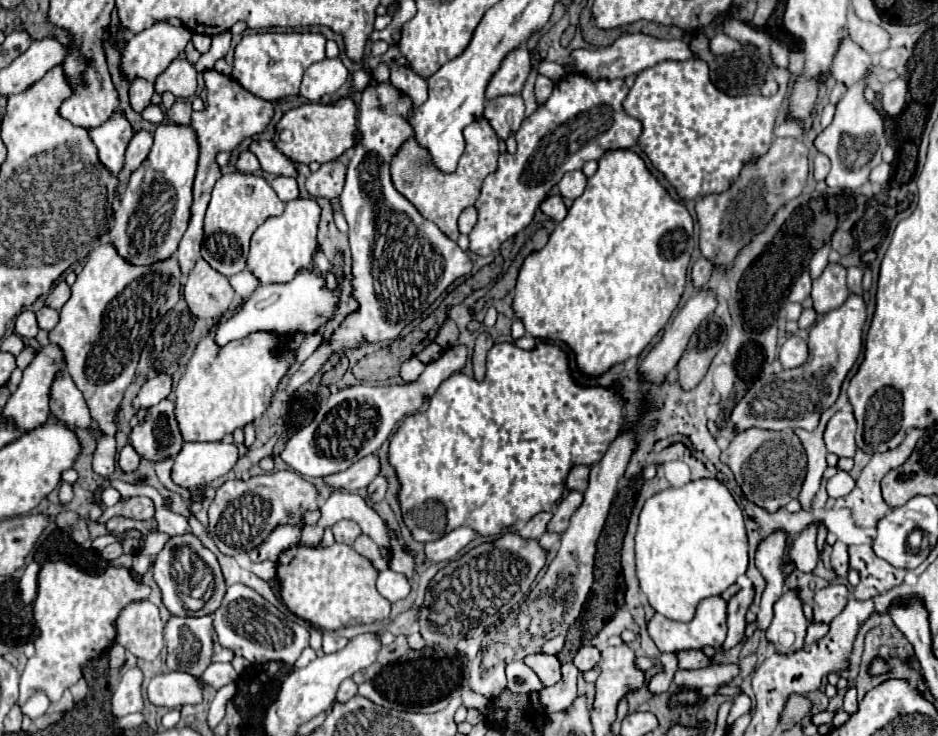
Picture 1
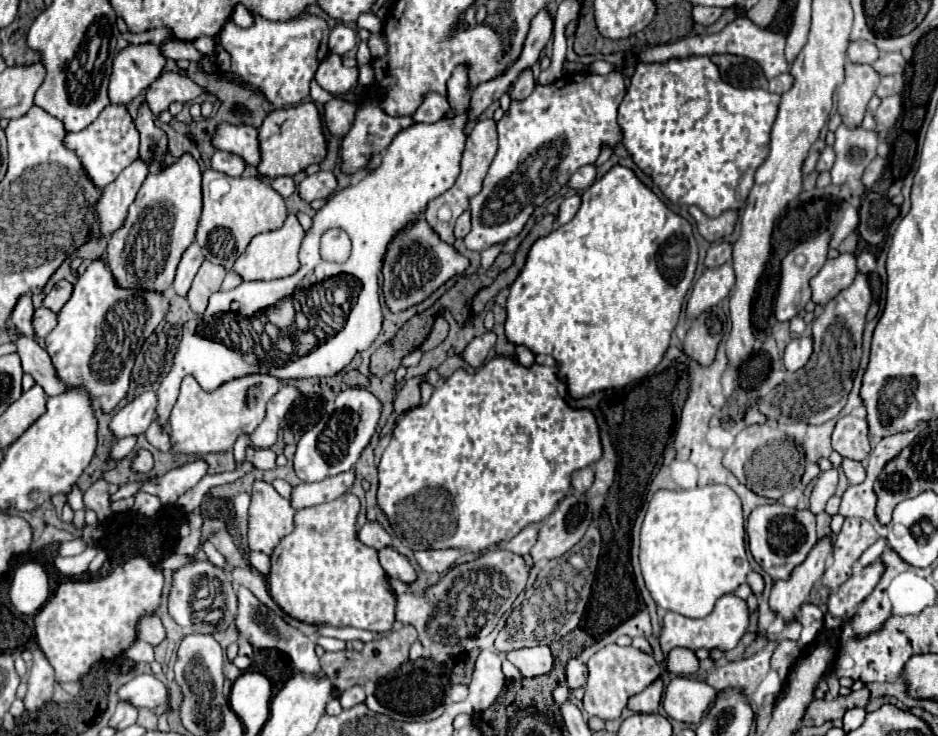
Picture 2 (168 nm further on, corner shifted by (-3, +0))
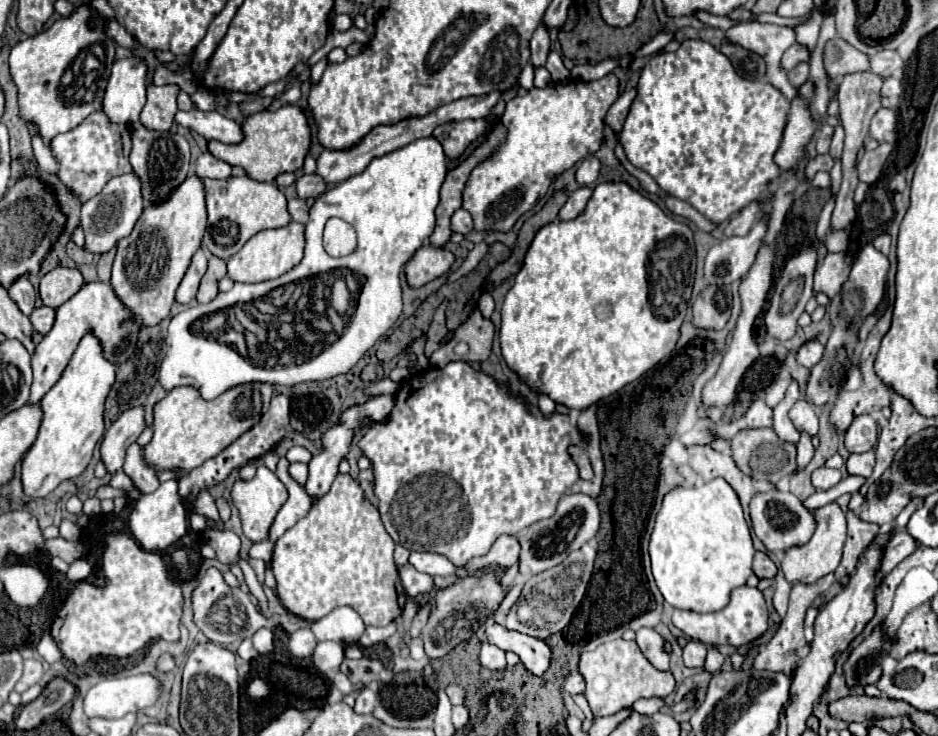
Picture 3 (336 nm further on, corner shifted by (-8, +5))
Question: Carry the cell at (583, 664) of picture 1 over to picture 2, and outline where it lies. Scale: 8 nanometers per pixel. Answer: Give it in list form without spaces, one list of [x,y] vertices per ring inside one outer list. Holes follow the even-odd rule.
[[[570,659],[570,661],[568,661],[568,667],[566,667],[568,687],[570,687],[570,689],[584,687],[584,685],[586,685],[586,677],[588,677],[586,665],[582,665],[578,659]]]

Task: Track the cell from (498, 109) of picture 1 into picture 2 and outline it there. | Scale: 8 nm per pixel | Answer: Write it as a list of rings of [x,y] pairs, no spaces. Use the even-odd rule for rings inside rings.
[[[532,69],[522,71],[516,77],[516,83],[514,83],[514,89],[512,89],[512,99],[526,99],[532,93],[534,85],[536,85],[536,79],[534,79]]]

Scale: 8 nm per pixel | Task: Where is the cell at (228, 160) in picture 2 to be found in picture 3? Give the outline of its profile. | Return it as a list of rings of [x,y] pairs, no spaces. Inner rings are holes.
[[[205,152],[197,158],[197,168],[195,168],[195,174],[199,178],[231,178],[231,172],[233,172],[233,166],[219,160],[217,156],[213,156],[211,152]]]

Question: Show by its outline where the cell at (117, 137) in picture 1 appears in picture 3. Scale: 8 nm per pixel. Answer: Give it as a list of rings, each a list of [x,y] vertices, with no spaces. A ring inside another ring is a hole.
[[[103,110],[93,112],[77,128],[55,136],[49,146],[61,166],[59,180],[67,184],[81,198],[81,202],[87,202],[97,196],[113,176],[131,172],[131,130],[127,124],[111,122]]]

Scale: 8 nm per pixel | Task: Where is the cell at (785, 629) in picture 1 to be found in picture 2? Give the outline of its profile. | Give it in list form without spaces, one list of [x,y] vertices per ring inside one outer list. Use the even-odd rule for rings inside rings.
[[[822,537],[816,541],[804,563],[792,569],[792,575],[788,579],[774,581],[770,593],[770,607],[778,611],[786,623],[796,617],[796,611],[806,601],[812,585],[824,575],[826,559],[830,553],[832,553],[832,537]]]

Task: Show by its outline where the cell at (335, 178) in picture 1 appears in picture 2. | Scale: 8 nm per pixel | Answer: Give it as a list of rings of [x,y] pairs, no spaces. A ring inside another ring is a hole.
[[[318,171],[316,175],[308,175],[300,185],[298,193],[304,201],[328,199],[336,191],[336,177],[332,171]]]

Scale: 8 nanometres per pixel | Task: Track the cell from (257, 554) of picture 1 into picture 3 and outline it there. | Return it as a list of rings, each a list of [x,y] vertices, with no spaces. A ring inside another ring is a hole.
[[[263,464],[257,466],[257,474],[255,474],[253,480],[235,482],[233,492],[231,492],[231,500],[239,508],[243,532],[251,542],[263,542],[263,540],[269,538],[269,528],[271,528],[277,512],[285,504],[285,498],[287,498],[287,490],[285,490],[283,482],[271,470],[267,470]]]

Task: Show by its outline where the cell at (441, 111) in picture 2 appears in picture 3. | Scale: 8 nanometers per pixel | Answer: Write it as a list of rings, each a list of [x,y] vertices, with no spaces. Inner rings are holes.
[[[461,120],[447,122],[435,128],[433,136],[445,146],[445,154],[449,160],[457,160],[465,148],[475,142],[487,130],[487,120]]]

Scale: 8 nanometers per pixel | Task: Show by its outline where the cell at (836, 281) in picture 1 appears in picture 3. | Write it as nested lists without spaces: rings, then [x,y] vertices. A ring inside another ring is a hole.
[[[847,252],[827,254],[823,264],[815,272],[815,292],[823,292],[829,298],[835,298],[839,294],[843,282],[849,278],[851,262],[853,260]]]

